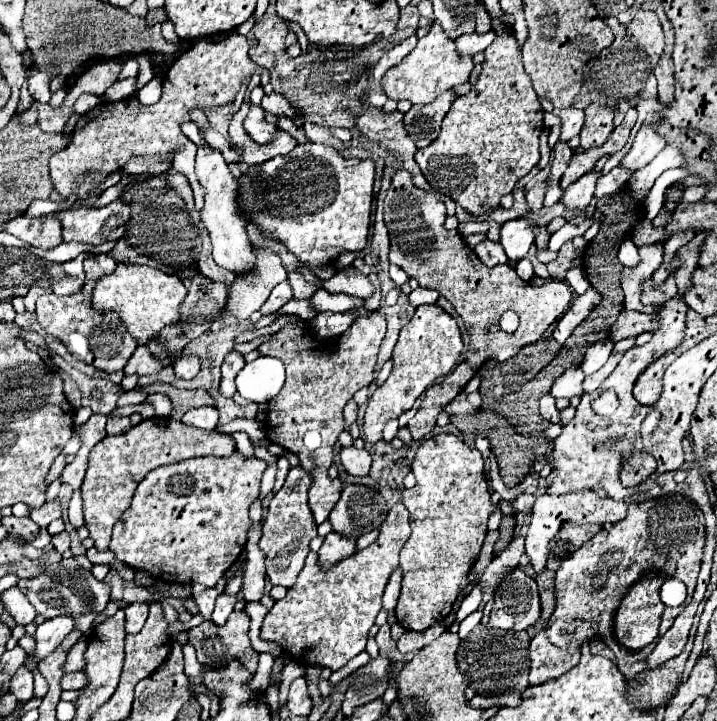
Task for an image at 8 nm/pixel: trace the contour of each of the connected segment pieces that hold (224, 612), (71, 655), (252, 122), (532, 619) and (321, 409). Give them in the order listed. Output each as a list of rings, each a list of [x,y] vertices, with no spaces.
[[[221,594],[221,596],[217,598],[215,610],[213,610],[213,614],[211,614],[211,622],[213,622],[215,626],[223,626],[223,624],[227,622],[229,614],[233,612],[233,606],[235,606],[235,602],[237,602],[237,598]]]
[[[79,638],[79,642],[71,646],[71,650],[67,652],[65,664],[63,664],[63,670],[65,670],[65,672],[77,672],[77,670],[81,670],[81,664],[85,664],[85,662],[83,662],[85,644],[87,644],[87,638]]]
[[[253,106],[249,110],[249,116],[245,118],[245,130],[249,132],[249,136],[257,142],[257,144],[271,144],[275,134],[277,134],[277,126],[269,124],[263,116],[263,108],[261,106]]]
[[[513,568],[493,592],[489,626],[501,630],[527,630],[537,622],[539,610],[537,582],[521,568]]]
[[[379,312],[359,316],[335,342],[335,348],[325,348],[311,336],[311,330],[295,324],[283,326],[273,338],[259,346],[265,356],[275,356],[285,364],[287,380],[283,390],[267,404],[263,428],[269,442],[283,446],[299,458],[299,466],[311,474],[309,508],[317,524],[323,524],[337,504],[343,484],[331,480],[327,470],[333,462],[333,444],[343,432],[343,406],[353,394],[373,380],[377,348],[385,336],[385,318]]]

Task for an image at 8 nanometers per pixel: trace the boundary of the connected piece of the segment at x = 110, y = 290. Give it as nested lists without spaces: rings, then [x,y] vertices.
[[[117,262],[115,272],[101,276],[93,286],[91,304],[99,312],[117,312],[119,320],[127,324],[129,334],[135,336],[137,344],[147,344],[155,334],[159,334],[161,328],[179,322],[179,306],[185,296],[187,290],[179,276],[147,264]]]

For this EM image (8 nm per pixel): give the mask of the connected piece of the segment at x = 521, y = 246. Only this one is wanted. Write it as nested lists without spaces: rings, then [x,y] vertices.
[[[523,218],[507,220],[501,226],[501,240],[499,242],[505,248],[505,254],[509,260],[521,260],[529,252],[529,246],[535,240],[533,228],[535,228],[535,224],[523,220]]]

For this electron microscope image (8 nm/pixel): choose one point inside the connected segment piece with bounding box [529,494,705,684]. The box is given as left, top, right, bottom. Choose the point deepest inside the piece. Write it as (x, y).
(672, 528)

